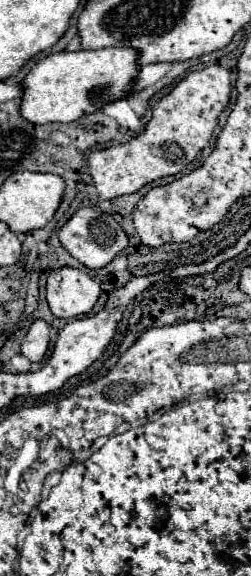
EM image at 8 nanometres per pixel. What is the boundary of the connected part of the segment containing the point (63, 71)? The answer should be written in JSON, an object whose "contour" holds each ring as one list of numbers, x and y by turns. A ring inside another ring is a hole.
{"contour":[[107,47,95,51,51,53,37,61,21,81,21,117,29,123,71,123,81,115,95,113,103,105,129,93,137,77,137,51,131,47]]}

